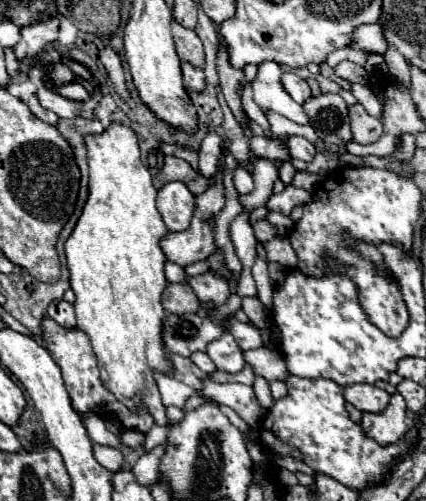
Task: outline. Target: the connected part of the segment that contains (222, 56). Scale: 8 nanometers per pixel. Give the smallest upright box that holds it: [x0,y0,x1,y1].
[218,44,252,138]

